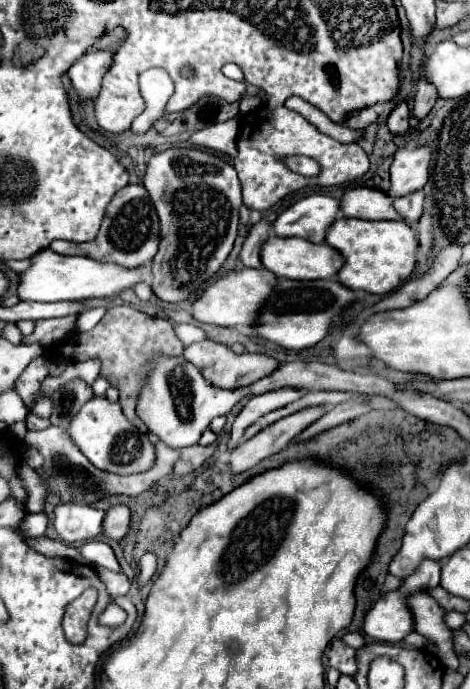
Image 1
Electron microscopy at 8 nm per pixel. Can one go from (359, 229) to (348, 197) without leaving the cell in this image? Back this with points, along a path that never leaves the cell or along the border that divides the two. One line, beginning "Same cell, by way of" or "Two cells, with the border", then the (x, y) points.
Two cells, with the border (341, 216), (346, 217), (346, 219), (358, 218), (361, 220), (370, 221), (404, 221)

